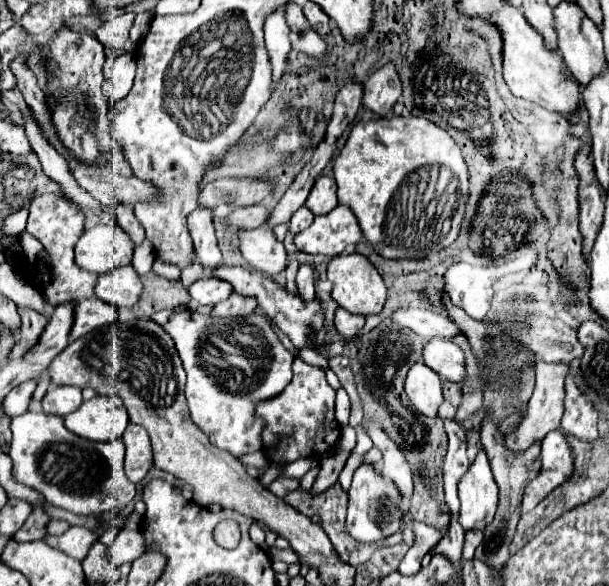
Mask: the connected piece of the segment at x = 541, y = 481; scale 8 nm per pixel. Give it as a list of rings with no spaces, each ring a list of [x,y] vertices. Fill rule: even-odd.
[[[559,431],[547,433],[547,437],[543,439],[541,457],[543,457],[541,473],[527,483],[523,493],[523,505],[521,505],[523,513],[535,509],[535,505],[539,505],[539,501],[543,501],[555,487],[569,481],[575,471],[573,467],[575,455]]]

